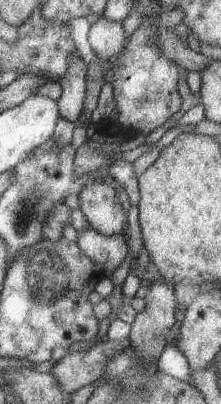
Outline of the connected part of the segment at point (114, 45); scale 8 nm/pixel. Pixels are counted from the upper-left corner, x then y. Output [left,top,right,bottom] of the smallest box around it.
[88,16,128,60]

